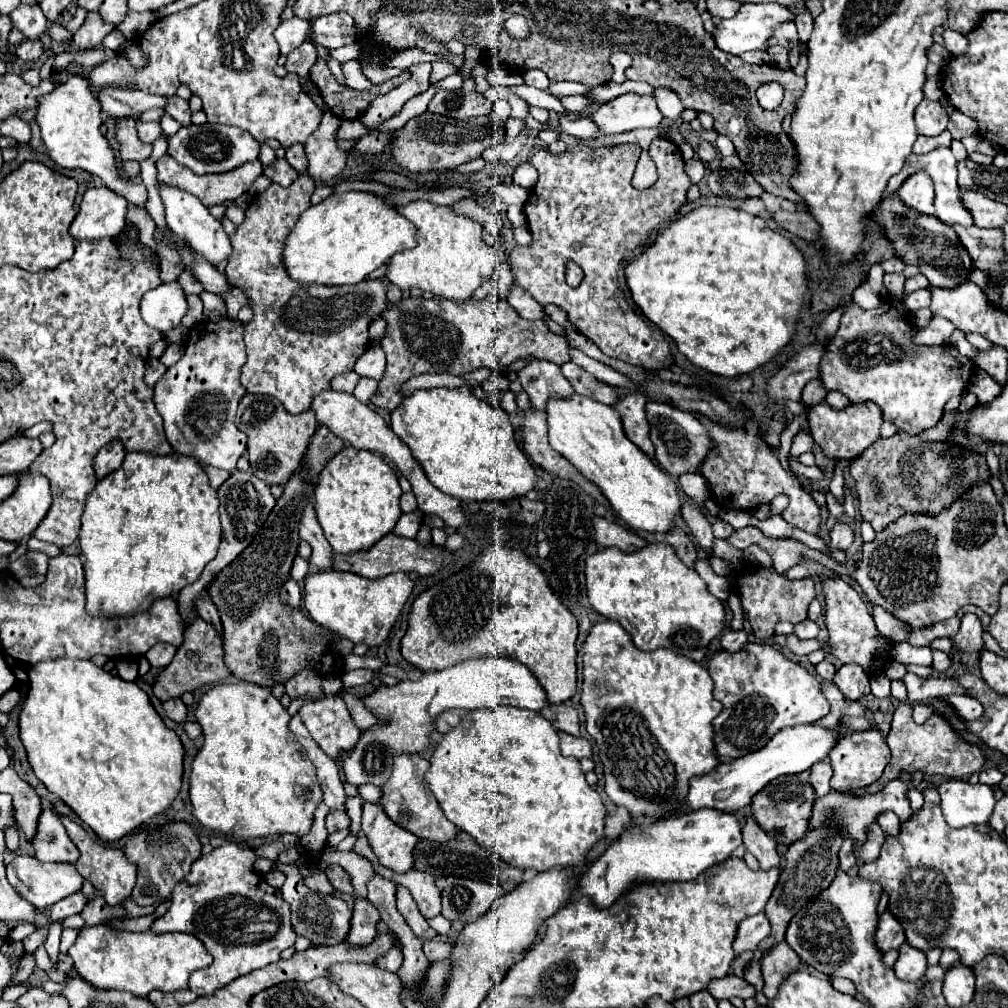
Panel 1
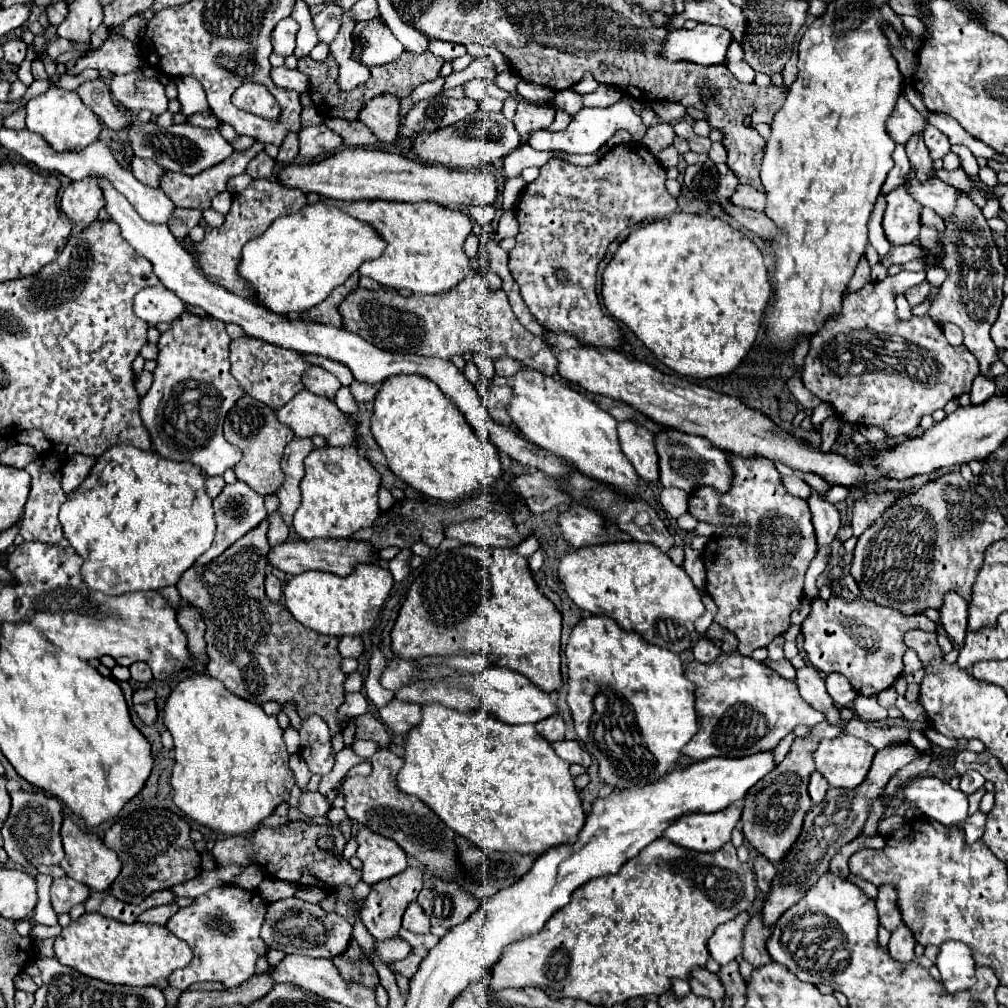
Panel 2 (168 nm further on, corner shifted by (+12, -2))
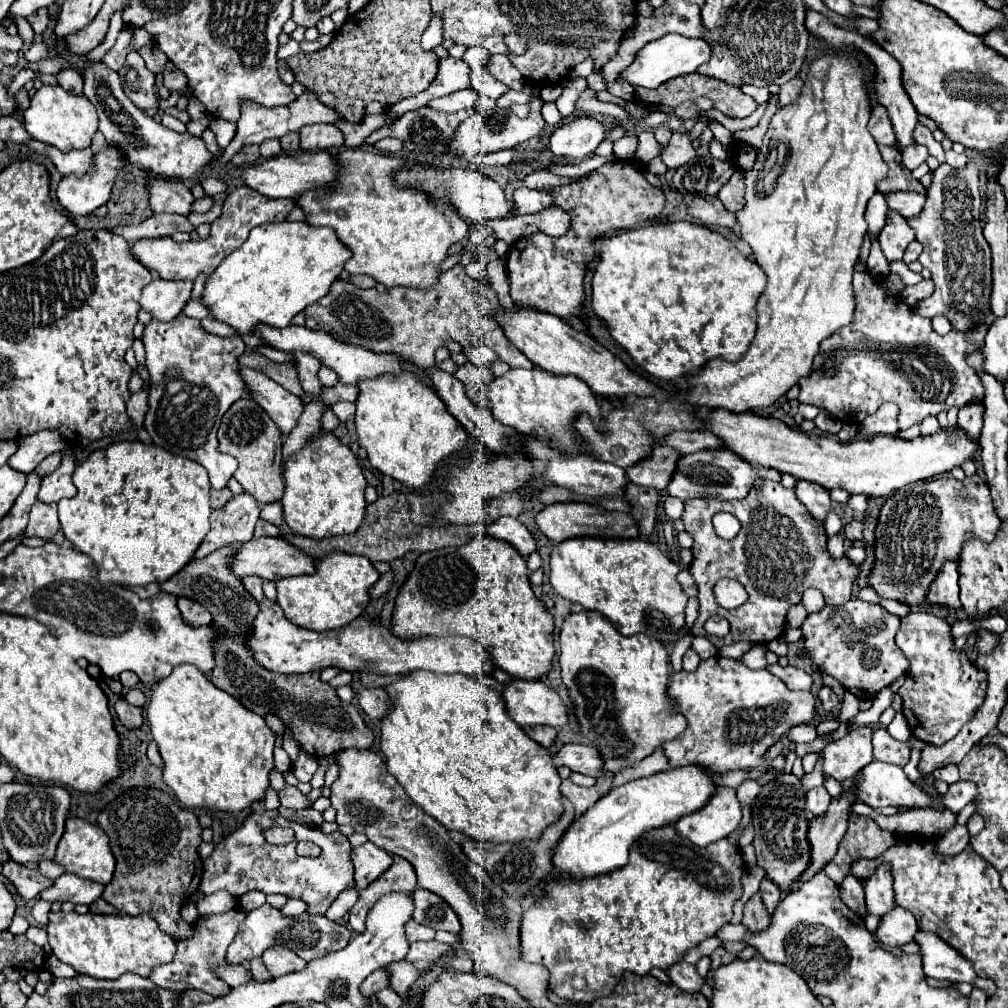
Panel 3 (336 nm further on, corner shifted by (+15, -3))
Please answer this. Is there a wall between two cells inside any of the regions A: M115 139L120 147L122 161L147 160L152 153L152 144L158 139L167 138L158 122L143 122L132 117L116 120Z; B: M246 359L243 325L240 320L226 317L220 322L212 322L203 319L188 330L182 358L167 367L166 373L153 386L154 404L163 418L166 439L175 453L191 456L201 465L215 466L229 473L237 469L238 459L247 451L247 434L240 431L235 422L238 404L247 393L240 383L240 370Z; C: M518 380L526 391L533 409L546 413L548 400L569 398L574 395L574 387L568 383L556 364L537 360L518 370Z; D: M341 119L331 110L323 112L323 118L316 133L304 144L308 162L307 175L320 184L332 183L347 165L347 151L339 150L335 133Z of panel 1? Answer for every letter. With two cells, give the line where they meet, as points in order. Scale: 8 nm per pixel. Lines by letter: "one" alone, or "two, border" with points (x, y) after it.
A: two, border (138, 120), (136, 122), (137, 134), (145, 142), (151, 144)
B: one
C: one
D: one

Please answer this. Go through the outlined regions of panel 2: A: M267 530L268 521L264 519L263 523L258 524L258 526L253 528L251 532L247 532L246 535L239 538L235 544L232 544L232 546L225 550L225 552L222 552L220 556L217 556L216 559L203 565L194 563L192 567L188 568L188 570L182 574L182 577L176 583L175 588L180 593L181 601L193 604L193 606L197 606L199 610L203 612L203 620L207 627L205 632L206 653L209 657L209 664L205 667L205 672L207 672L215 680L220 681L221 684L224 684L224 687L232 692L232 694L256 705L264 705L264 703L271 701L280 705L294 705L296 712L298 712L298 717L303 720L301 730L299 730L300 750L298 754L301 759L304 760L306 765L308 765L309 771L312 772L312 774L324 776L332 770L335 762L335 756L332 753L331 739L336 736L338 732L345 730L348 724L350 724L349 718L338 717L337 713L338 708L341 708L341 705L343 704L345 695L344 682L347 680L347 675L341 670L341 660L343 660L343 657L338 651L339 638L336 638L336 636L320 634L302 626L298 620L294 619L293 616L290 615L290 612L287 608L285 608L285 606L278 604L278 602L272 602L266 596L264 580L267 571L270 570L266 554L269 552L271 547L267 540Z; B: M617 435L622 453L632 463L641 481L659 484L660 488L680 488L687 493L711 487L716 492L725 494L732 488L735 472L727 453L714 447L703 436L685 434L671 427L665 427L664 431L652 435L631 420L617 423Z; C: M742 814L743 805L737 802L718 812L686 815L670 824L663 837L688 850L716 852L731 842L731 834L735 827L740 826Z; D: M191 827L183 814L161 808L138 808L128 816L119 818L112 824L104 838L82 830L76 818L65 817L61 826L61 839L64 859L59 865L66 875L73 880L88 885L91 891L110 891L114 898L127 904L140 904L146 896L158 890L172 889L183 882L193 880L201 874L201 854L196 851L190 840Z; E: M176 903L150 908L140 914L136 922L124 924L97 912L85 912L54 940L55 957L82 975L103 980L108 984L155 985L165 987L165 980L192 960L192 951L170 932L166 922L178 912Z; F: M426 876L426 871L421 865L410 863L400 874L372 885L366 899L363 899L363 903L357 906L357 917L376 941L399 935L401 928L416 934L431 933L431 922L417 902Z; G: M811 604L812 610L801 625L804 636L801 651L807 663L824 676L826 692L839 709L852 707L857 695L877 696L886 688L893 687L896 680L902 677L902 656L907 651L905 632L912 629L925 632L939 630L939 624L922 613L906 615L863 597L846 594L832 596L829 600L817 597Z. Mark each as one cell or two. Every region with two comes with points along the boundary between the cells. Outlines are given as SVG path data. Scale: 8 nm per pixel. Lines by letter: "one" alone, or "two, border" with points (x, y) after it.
A: two, border (303, 721), (310, 714), (317, 715), (327, 725), (331, 737)
B: two, border (655, 435), (654, 445), (658, 456), (659, 483)
C: one
D: two, border (103, 839), (115, 852), (120, 862), (119, 873), (109, 885), (109, 890)
E: two, border (137, 921), (155, 922), (164, 925)
F: two, border (416, 901), (413, 900), (403, 911), (401, 927)
G: two, border (824, 676), (833, 672), (841, 674), (857, 694)

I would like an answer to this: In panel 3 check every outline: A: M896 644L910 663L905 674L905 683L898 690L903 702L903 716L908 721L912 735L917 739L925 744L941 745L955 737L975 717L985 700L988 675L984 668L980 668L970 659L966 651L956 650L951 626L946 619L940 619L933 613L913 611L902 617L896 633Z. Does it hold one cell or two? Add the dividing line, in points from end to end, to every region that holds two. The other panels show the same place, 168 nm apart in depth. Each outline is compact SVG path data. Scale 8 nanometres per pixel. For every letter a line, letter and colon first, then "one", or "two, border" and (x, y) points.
A: one

